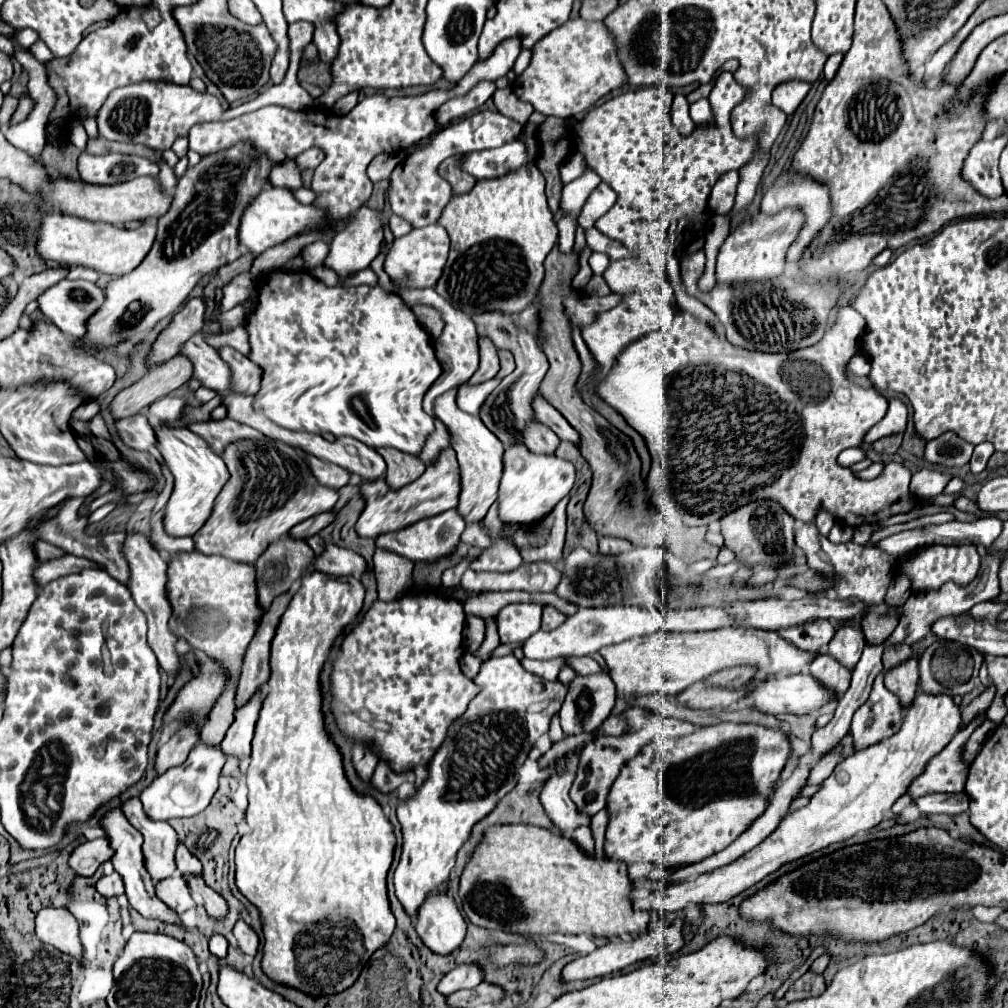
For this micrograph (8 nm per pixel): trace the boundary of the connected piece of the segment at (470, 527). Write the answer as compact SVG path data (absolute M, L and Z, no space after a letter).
M466 524L464 528L464 534L460 534L460 540L464 544L470 544L470 546L476 546L480 550L486 550L492 546L492 538L490 538L490 532L484 524Z

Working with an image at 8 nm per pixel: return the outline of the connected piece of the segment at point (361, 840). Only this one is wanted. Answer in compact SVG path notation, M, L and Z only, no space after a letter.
M312 570L306 578L302 578L298 592L294 594L292 602L288 604L286 612L280 618L280 624L276 628L276 636L272 640L272 656L270 656L270 680L268 680L268 692L266 698L262 702L262 710L258 714L258 722L256 722L256 732L254 732L254 740L252 740L252 762L248 766L246 772L246 784L248 784L248 812L246 812L246 822L248 822L248 834L242 836L242 840L236 846L236 886L238 890L252 902L258 906L260 914L262 914L262 922L264 922L264 958L262 958L262 966L264 972L276 980L282 982L286 986L294 986L304 990L304 978L300 978L300 974L296 974L296 956L294 956L294 940L298 932L304 930L312 930L318 922L340 922L340 924L354 924L358 926L360 934L362 934L362 944L364 944L364 954L372 954L376 948L380 948L382 944L386 944L394 932L396 920L390 912L390 904L388 904L388 896L386 896L386 874L388 868L392 864L392 852L396 846L396 838L394 838L394 826L390 824L390 820L384 816L382 808L378 806L376 798L370 794L360 794L354 790L354 786L350 784L350 780L346 778L344 772L344 762L342 762L342 752L340 748L334 744L330 730L326 728L326 718L322 712L322 684L320 684L320 674L324 664L330 658L334 640L342 634L342 630L352 624L356 620L356 616L360 614L364 606L364 588L360 580L353 576L347 578L334 578Z

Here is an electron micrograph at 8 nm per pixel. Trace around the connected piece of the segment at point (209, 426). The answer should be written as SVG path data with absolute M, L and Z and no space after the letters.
M222 418L222 420L208 420L208 422L194 422L188 426L192 432L200 434L216 454L222 454L224 448L236 440L256 440L256 438L266 438L258 430L234 422L232 418Z

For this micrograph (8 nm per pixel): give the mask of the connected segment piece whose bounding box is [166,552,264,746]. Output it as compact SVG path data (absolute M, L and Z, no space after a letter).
M180 552L168 562L168 602L172 606L170 628L198 652L216 658L230 674L230 686L214 706L208 722L200 730L200 742L220 746L234 718L234 694L240 676L242 656L250 644L258 620L264 614L256 598L254 566L228 560L224 556L206 556L202 552Z

